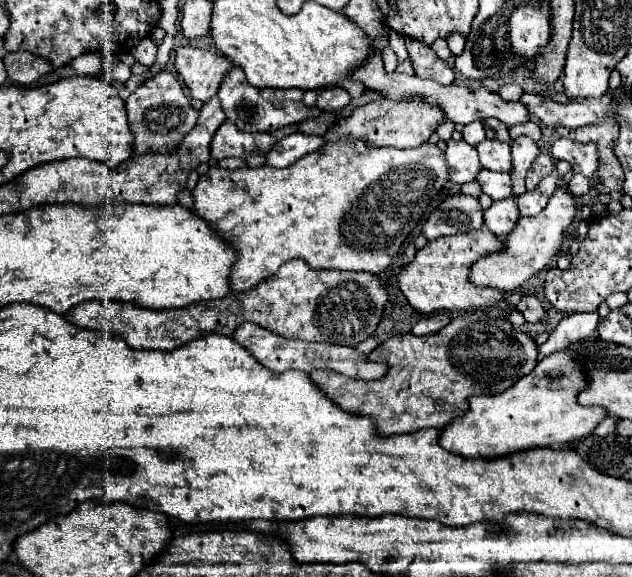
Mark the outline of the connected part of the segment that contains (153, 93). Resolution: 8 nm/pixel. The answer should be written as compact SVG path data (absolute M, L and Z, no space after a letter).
M162 71L152 81L140 85L128 99L126 99L128 123L134 135L132 139L132 153L146 155L146 153L172 153L182 145L186 133L190 133L198 121L198 111L190 105L184 89L180 87L178 79Z

